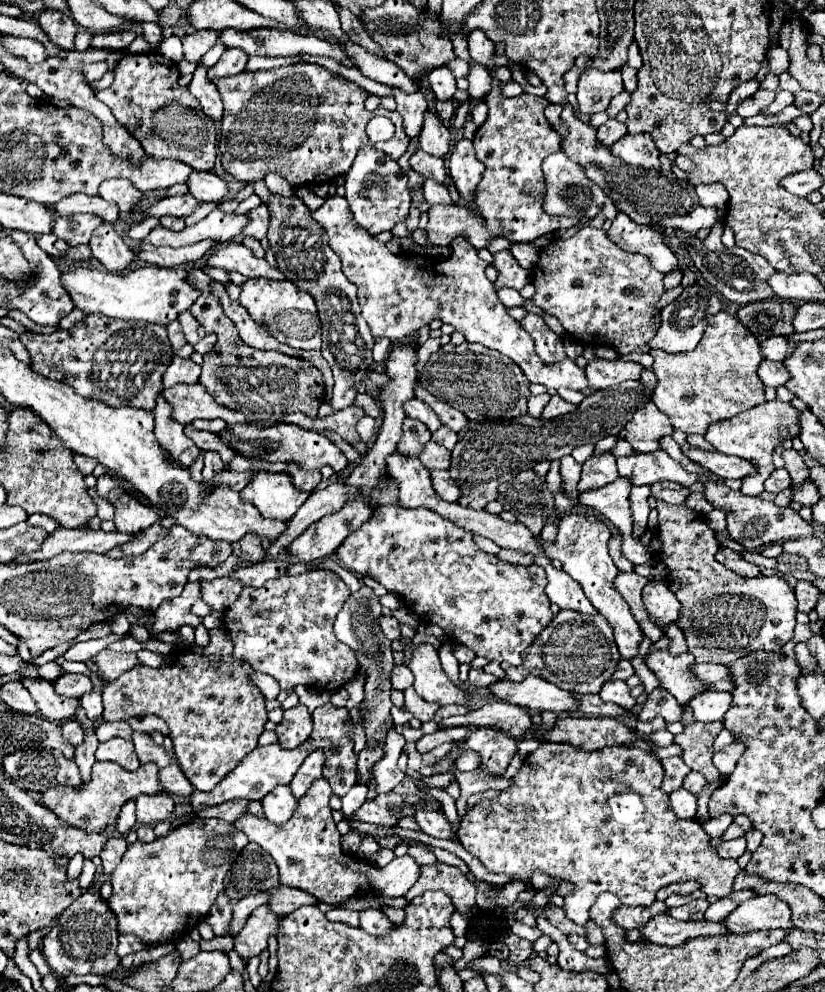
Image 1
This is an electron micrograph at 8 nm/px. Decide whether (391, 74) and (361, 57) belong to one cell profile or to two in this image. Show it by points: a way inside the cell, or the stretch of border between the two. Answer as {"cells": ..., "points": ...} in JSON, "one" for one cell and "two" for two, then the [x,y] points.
{"cells":"one","points":[[376,68]]}

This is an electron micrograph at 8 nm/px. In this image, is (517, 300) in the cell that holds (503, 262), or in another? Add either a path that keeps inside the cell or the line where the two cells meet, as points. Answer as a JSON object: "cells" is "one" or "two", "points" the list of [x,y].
{"cells":"two","points":[[497,292],[504,287],[510,287],[519,291]]}

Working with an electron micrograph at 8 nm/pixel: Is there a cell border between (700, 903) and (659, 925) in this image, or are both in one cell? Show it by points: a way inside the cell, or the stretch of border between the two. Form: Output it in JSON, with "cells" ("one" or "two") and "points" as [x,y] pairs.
{"cells":"two","points":[[666,913],[672,915],[676,920],[679,921],[701,922],[705,919]]}

